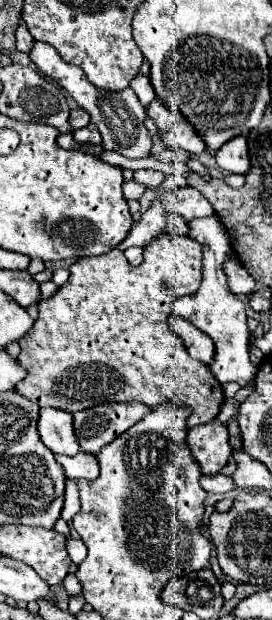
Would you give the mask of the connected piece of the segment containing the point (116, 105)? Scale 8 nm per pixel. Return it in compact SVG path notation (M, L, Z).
M33 42L31 52L29 52L31 62L51 80L55 80L65 92L69 92L69 96L91 116L91 122L99 128L101 136L103 136L103 148L107 150L115 150L127 158L145 158L151 152L151 138L147 128L143 126L143 106L139 104L137 96L133 94L131 88L121 90L121 92L105 92L99 90L95 86L91 86L91 82L85 78L85 74L75 68L73 64L67 64L65 60L61 60L55 52L55 48L41 44L41 42Z

